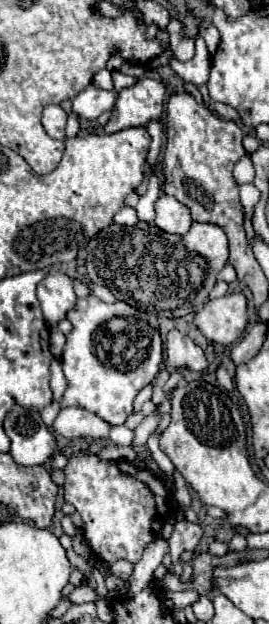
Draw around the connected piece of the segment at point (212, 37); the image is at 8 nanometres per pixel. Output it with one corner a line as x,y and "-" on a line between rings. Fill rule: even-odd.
209,24
209,26
205,28
205,32
203,32
203,38
205,38
205,42
207,42
209,54
213,54
213,52
217,50
217,46
219,46
219,40
221,40
221,34
219,34
217,26
215,26
215,24

